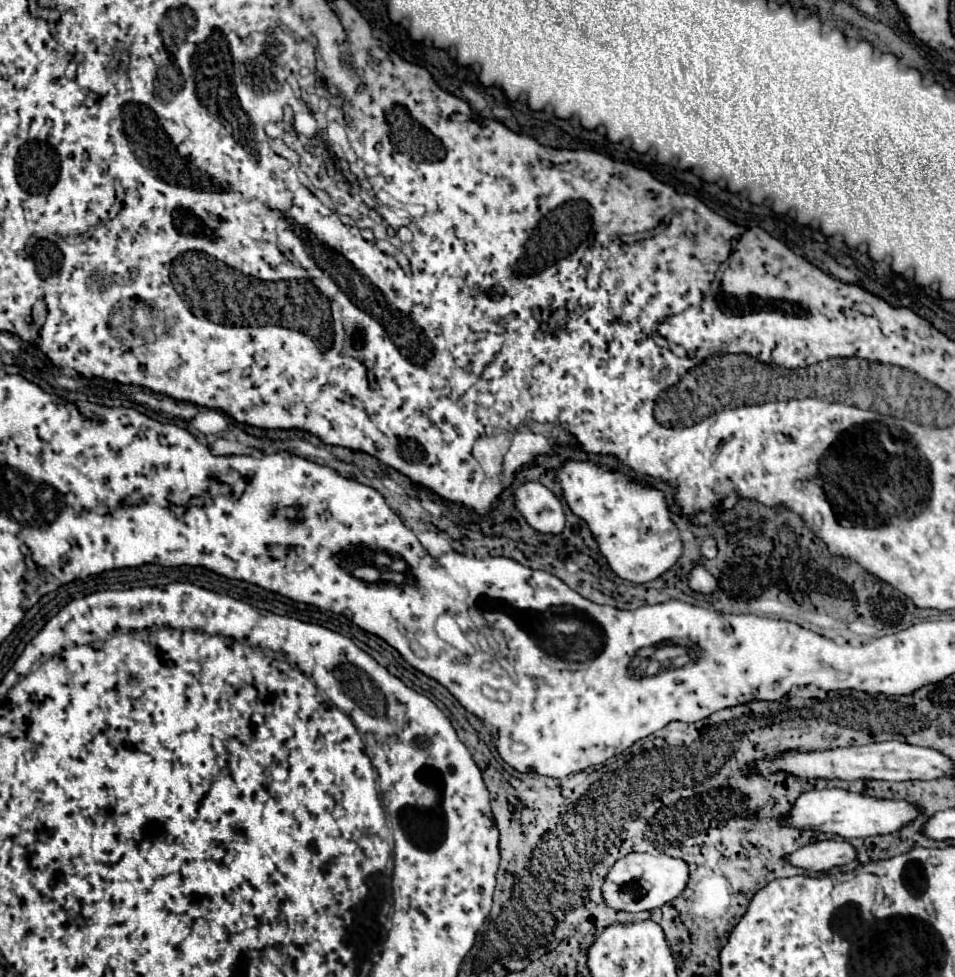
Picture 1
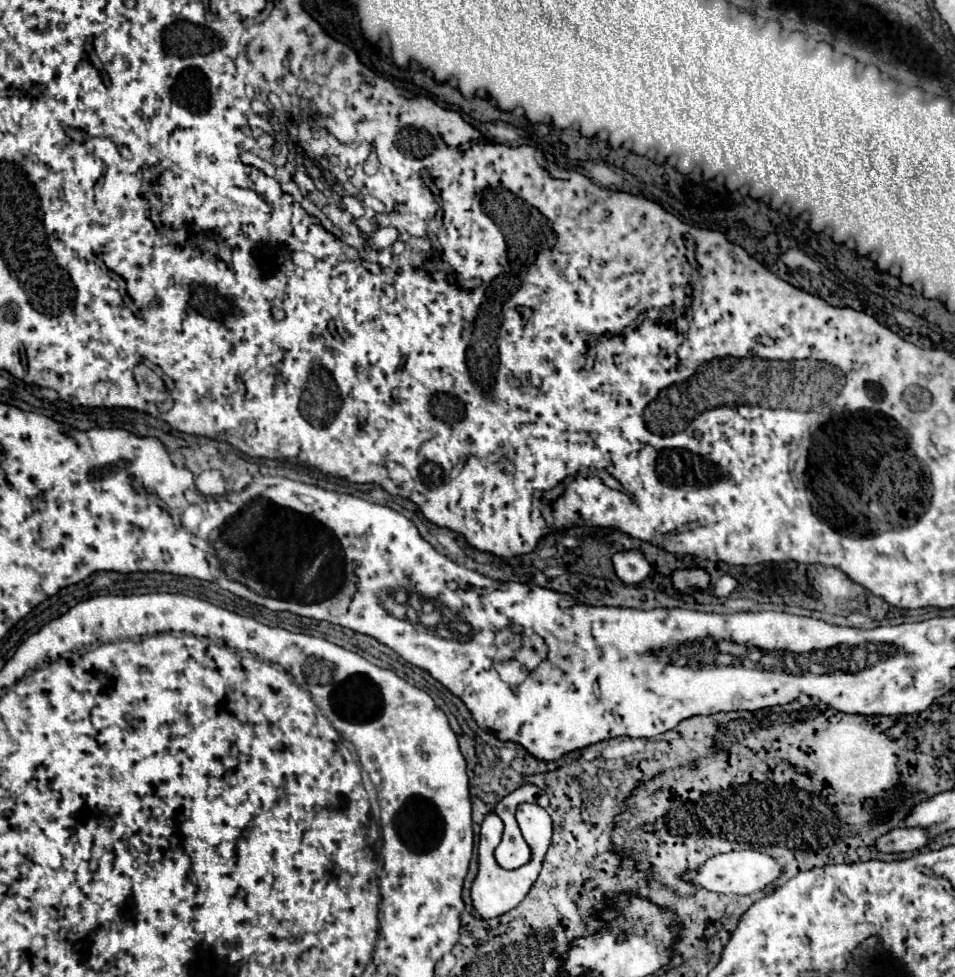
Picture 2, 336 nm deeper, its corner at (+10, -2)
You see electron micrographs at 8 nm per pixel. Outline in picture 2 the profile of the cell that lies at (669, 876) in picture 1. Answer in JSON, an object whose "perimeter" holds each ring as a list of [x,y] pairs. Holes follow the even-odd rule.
{"perimeter":[[[752,850],[750,852],[718,854],[706,862],[702,862],[698,868],[694,868],[694,870],[688,868],[680,874],[680,878],[684,882],[700,886],[704,890],[718,892],[718,894],[752,894],[752,892],[766,888],[778,876],[780,876],[780,864],[776,864],[776,860],[772,860],[770,856],[764,856],[764,854],[752,852]]]}

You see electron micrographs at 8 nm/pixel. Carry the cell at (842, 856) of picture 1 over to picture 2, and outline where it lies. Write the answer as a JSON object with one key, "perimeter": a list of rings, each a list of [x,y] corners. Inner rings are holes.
{"perimeter":[[[896,828],[876,838],[876,848],[884,854],[898,854],[898,852],[918,850],[926,842],[928,842],[928,834],[924,832],[924,828]]]}

